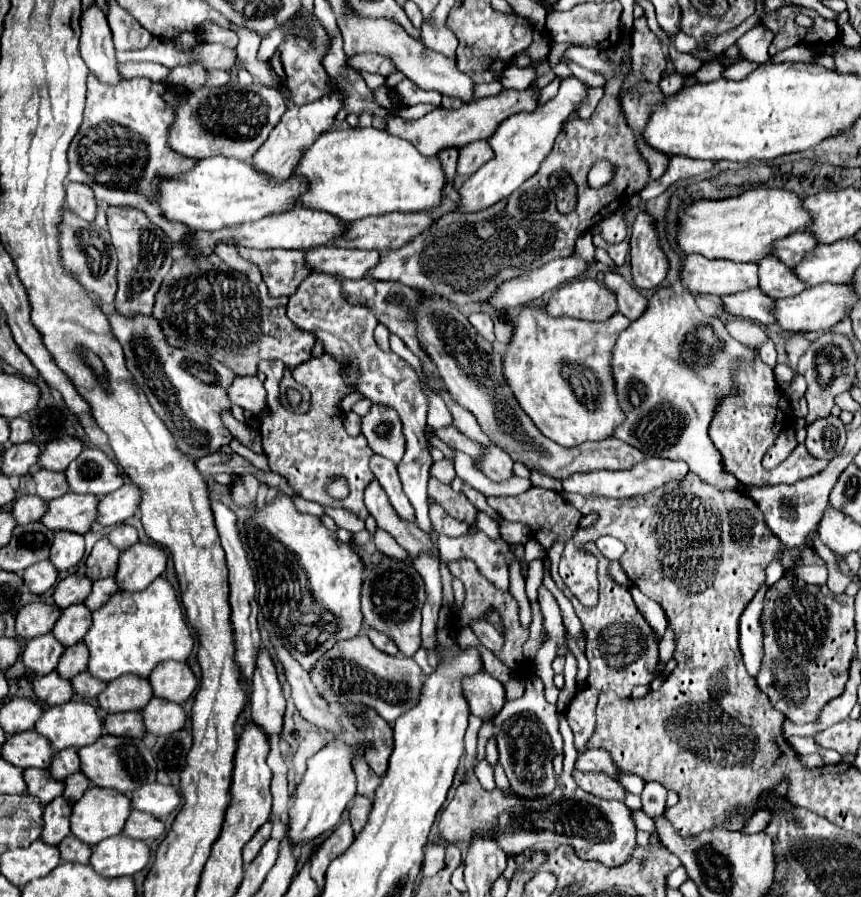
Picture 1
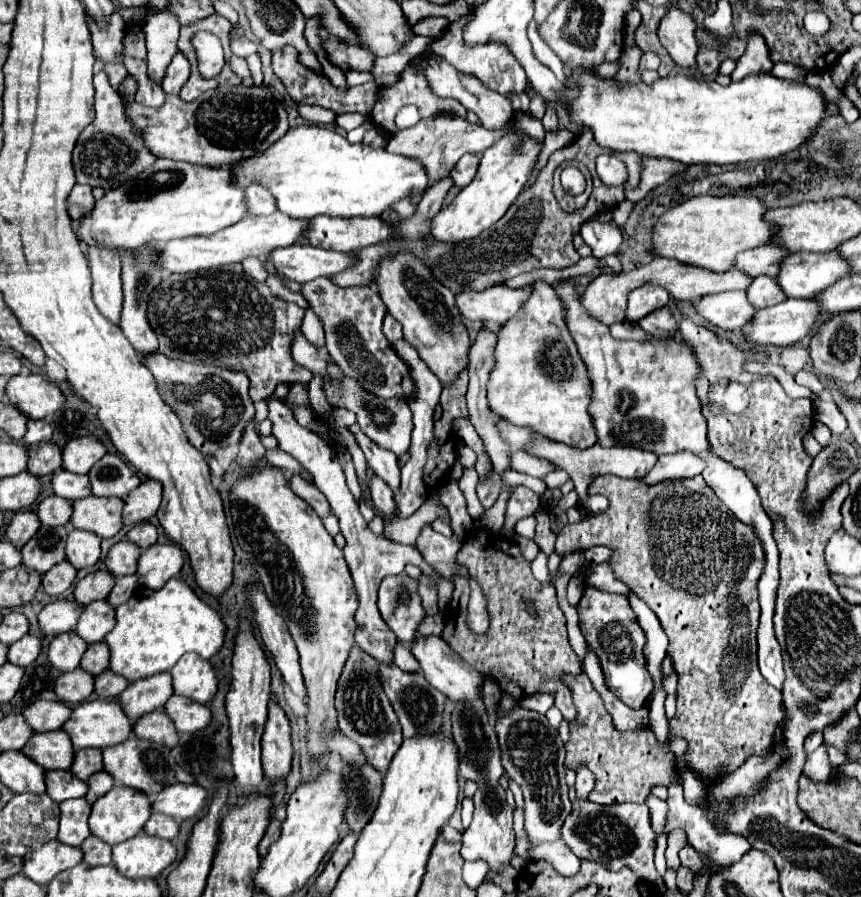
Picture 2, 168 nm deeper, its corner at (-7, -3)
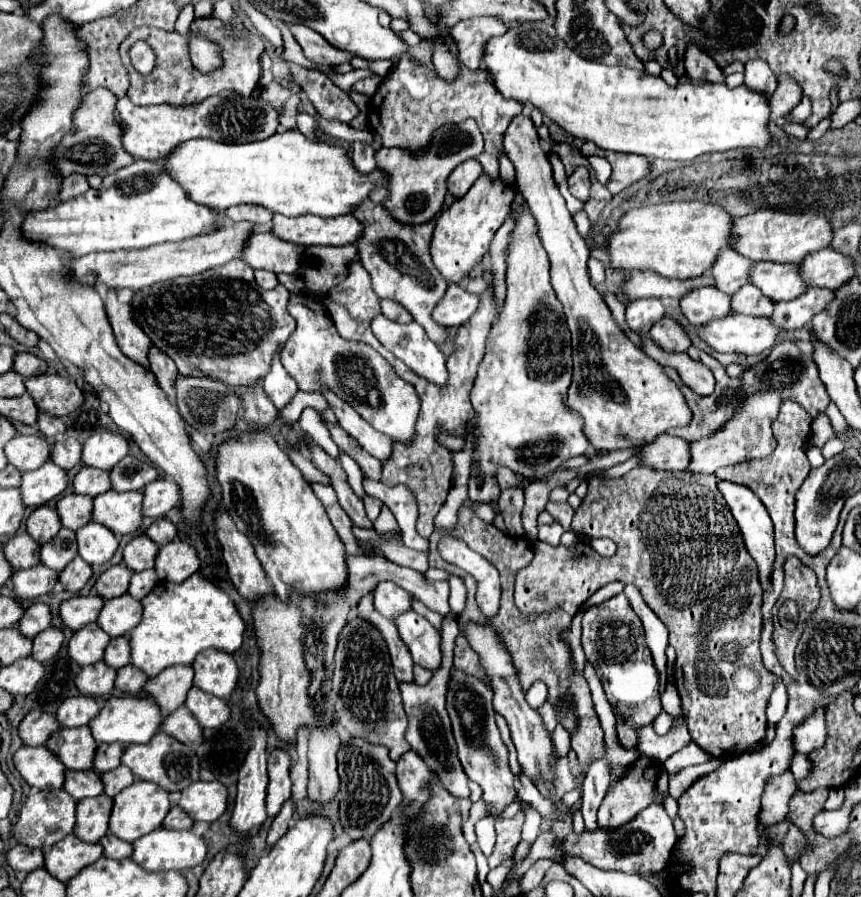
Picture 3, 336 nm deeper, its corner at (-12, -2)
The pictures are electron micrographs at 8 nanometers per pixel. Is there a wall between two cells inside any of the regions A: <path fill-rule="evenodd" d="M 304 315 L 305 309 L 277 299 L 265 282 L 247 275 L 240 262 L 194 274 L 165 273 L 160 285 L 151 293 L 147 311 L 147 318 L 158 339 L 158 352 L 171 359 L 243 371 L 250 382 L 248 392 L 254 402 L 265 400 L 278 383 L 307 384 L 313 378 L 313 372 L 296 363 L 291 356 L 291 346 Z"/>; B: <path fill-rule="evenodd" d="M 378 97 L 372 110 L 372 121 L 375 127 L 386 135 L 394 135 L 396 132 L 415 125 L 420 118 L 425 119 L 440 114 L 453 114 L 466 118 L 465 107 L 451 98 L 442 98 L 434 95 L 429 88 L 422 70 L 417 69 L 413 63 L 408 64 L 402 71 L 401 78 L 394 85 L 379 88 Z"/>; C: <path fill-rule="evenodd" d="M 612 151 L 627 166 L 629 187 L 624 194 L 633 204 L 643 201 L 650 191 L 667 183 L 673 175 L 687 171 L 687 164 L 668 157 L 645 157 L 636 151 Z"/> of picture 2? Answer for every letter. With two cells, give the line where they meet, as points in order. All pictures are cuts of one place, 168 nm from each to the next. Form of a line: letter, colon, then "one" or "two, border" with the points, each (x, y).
A: one
B: two, border (420, 117), (413, 105), (404, 105), (393, 117), (394, 125), (398, 130)
C: two, border (644, 156), (641, 159), (640, 181), (636, 187), (629, 187)

